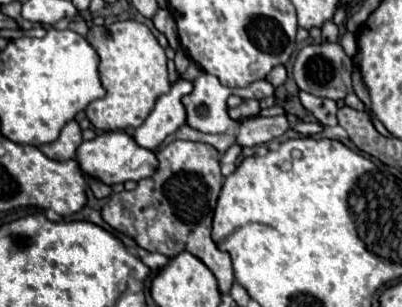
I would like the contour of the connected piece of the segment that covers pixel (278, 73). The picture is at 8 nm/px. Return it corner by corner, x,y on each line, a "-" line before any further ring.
276,65
276,67
266,75
266,79
268,79
274,87
282,85
282,83
286,81
286,69
284,69
284,65

